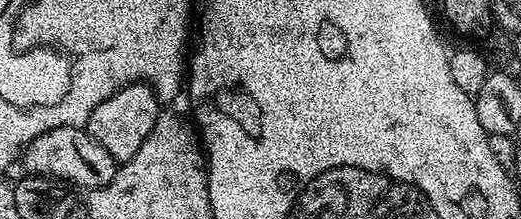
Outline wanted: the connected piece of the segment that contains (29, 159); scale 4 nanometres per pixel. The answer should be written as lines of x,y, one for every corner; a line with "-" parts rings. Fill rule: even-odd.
79,126
50,128
50,132
42,132
42,136
30,140
24,147
23,162
29,175
40,174
43,178
55,178
56,181
73,187
85,186
85,191
88,192
110,184
118,169
114,156
110,156
110,152
106,152
106,148
102,148
102,144
98,144
98,140
94,140
87,129

